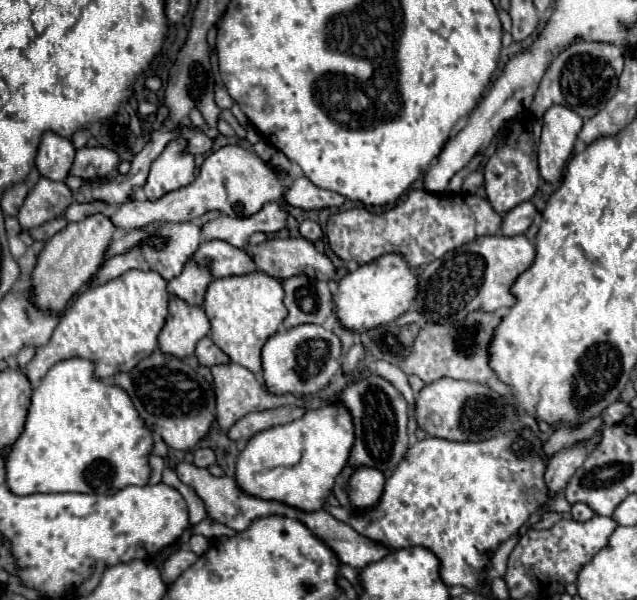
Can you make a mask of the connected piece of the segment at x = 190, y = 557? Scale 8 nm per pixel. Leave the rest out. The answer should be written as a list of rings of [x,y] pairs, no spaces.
[[[185,550],[185,556],[177,556],[177,552],[175,552],[175,554],[165,562],[165,578],[167,578],[169,582],[175,582],[177,576],[179,576],[183,570],[187,570],[195,560],[197,560],[197,554],[193,554],[191,550]]]

